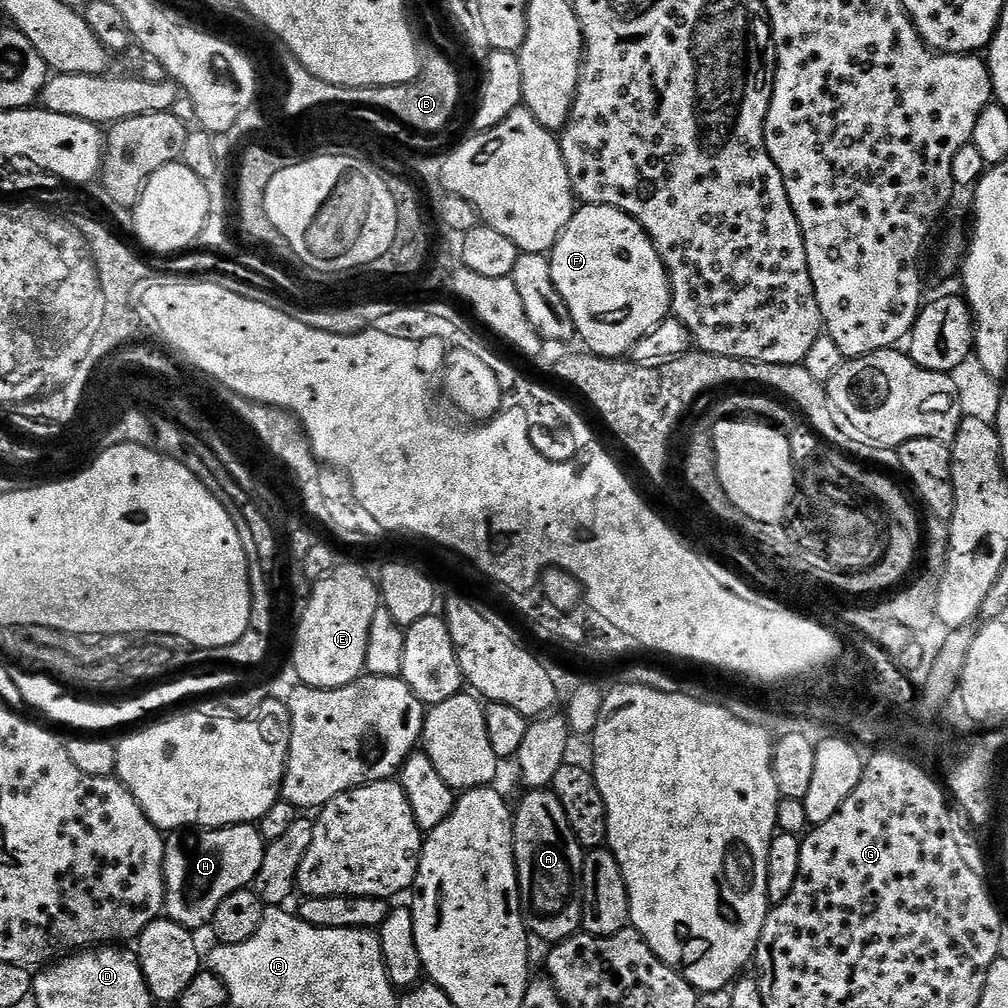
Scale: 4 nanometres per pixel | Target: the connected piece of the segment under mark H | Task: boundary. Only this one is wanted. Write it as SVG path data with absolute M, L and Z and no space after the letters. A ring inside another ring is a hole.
M231 824L229 828L207 830L177 830L164 841L164 912L167 919L178 922L184 928L207 929L214 914L230 894L249 887L255 881L262 866L266 841L260 836L256 824Z

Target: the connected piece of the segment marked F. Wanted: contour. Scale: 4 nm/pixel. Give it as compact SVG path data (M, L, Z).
M601 204L577 207L566 230L552 248L550 259L554 286L558 286L558 294L566 298L566 306L570 306L570 314L574 317L576 335L581 341L584 339L583 347L592 355L627 357L638 341L646 338L646 334L650 334L663 320L669 319L672 287L668 281L668 271L654 242L630 214Z

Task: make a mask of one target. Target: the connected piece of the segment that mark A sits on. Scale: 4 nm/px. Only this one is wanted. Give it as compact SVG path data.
M528 790L523 793L520 805L515 805L512 821L512 843L516 846L516 877L520 883L520 912L524 916L524 927L533 937L548 940L549 945L568 940L581 931L582 906L584 905L585 849L580 847L570 822L566 822L566 810L551 790Z

